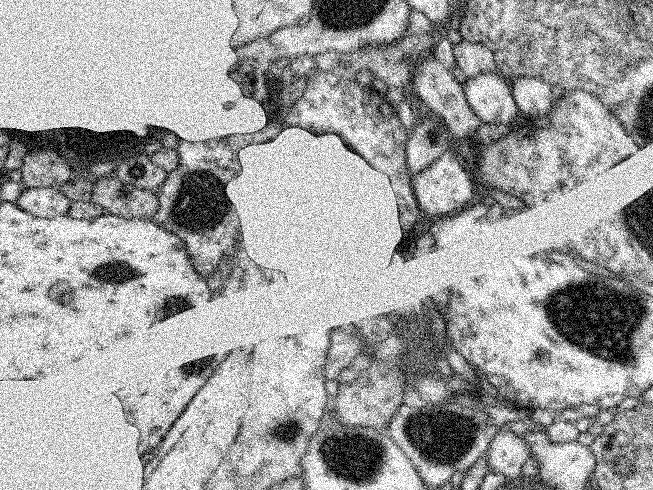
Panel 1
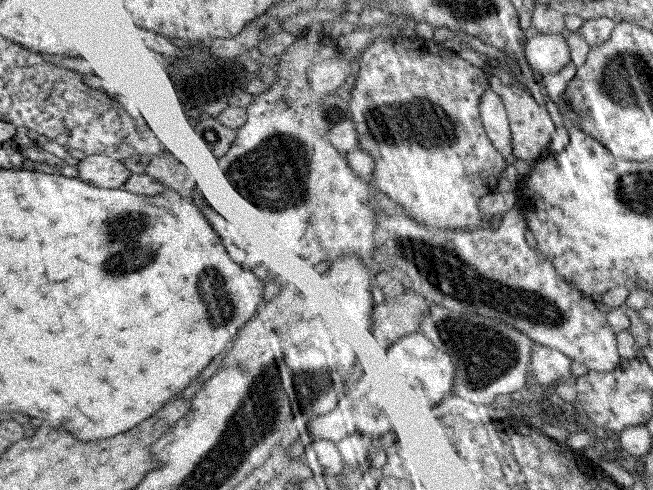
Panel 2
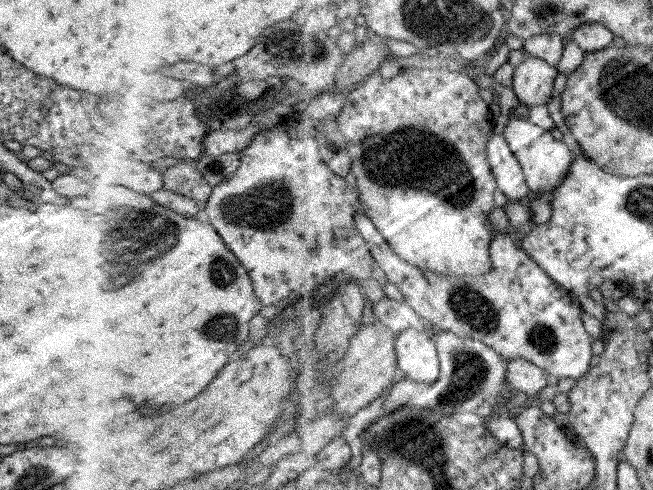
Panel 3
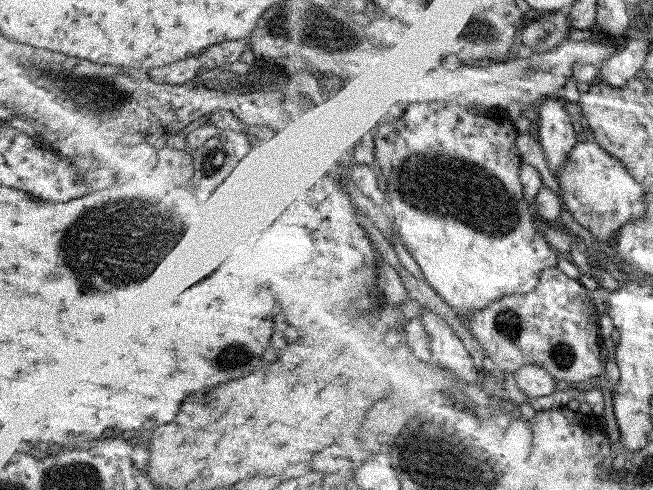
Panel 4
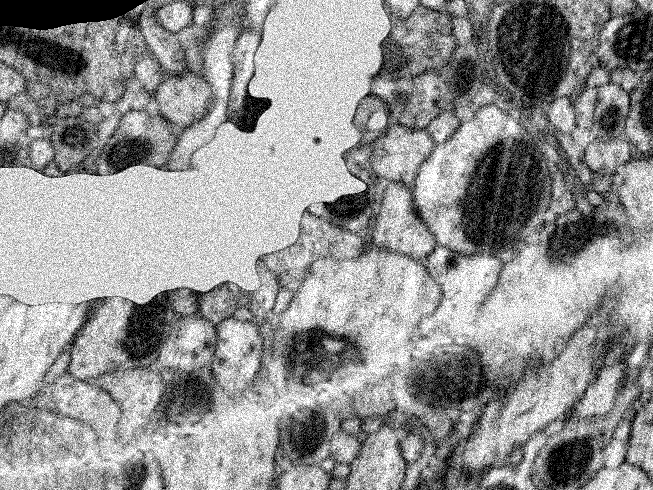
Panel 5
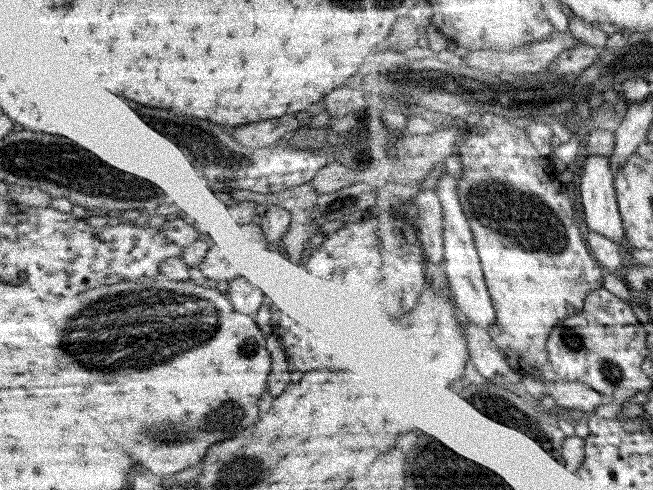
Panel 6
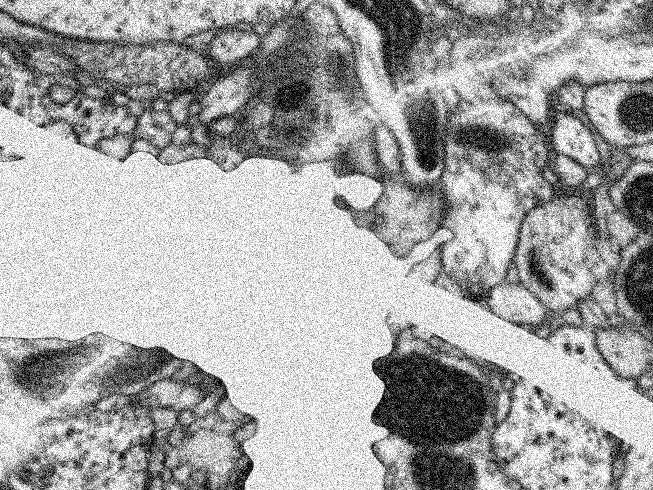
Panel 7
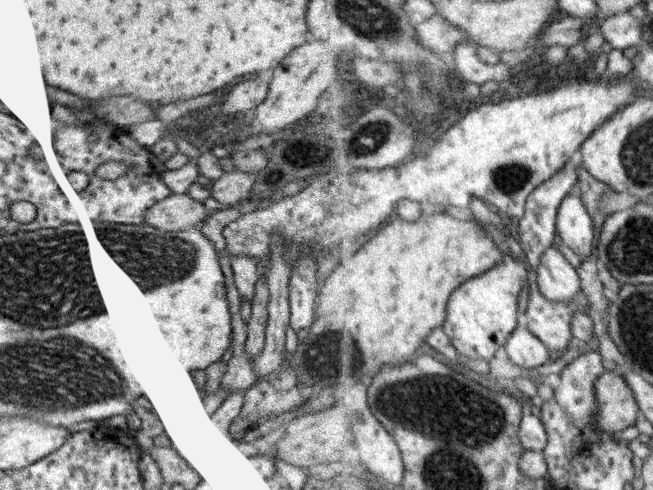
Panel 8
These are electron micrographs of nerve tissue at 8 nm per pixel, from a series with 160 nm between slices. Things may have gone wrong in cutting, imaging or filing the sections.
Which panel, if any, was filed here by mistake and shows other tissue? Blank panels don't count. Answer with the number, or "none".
5

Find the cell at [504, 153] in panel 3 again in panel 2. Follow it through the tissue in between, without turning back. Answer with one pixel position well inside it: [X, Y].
[495, 117]

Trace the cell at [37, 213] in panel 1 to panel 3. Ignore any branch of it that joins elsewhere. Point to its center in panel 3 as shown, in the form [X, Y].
[140, 177]

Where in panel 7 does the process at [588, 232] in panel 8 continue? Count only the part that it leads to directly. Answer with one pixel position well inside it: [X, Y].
[572, 137]

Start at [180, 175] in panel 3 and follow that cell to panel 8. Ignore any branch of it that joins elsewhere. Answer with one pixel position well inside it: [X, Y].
[179, 213]

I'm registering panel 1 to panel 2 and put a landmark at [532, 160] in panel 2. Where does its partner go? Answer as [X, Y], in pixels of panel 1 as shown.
[462, 228]

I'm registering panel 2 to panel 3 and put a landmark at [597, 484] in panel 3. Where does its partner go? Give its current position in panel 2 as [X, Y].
[612, 465]

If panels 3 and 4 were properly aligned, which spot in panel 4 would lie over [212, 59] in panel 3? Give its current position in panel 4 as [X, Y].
[201, 41]

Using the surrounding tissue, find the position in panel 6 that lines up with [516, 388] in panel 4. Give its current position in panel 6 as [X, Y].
[568, 402]

